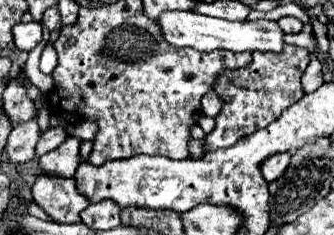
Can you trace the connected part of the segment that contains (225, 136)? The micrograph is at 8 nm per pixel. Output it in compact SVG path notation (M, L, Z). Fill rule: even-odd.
M285 45L281 53L253 53L251 65L237 71L225 71L219 75L215 93L225 101L221 115L215 119L215 129L205 137L205 149L215 151L237 143L241 137L267 127L295 101L303 97L301 75L309 63L309 51L293 45Z

